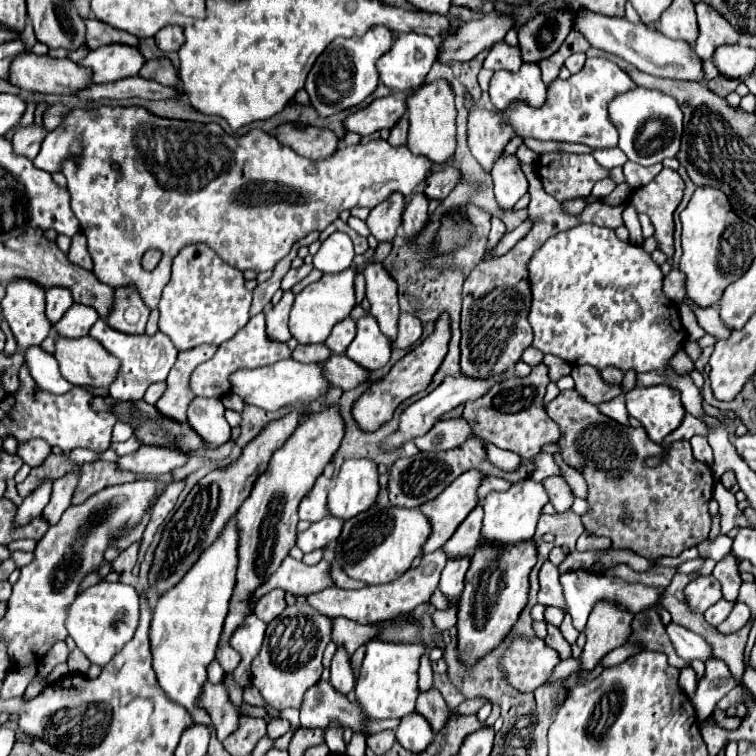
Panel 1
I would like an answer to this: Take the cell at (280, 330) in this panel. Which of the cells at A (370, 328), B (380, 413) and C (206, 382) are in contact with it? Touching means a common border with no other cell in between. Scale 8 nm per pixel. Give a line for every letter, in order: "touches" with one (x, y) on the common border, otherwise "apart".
A: apart
B: apart
C: touches (269, 335)

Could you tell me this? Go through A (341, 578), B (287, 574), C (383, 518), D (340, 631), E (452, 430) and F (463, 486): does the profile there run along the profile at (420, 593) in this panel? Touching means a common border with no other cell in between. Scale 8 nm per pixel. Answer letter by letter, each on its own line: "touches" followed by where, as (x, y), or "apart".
A: touches (348, 588)
B: touches (320, 588)
C: touches (388, 582)
D: touches (351, 619)
E: apart
F: touches (431, 552)

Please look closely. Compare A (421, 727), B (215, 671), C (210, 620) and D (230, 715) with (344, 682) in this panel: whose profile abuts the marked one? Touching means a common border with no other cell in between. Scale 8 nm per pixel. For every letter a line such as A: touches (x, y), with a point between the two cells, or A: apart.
A: apart
B: apart
C: apart
D: apart

